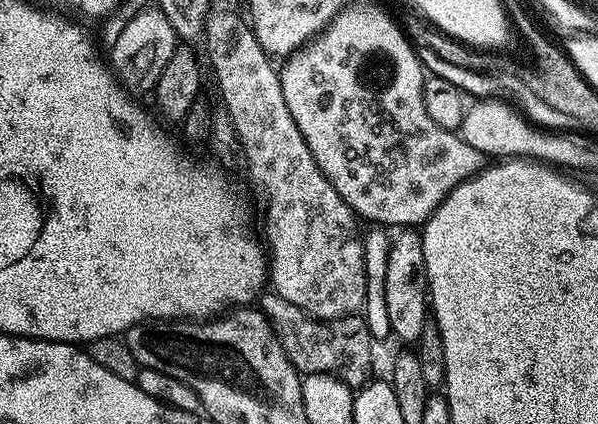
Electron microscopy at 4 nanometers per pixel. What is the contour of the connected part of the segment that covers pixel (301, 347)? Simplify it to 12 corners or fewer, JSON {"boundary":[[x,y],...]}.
{"boundary":[[260,292],[289,363],[352,387],[369,369],[362,316],[320,321]]}

